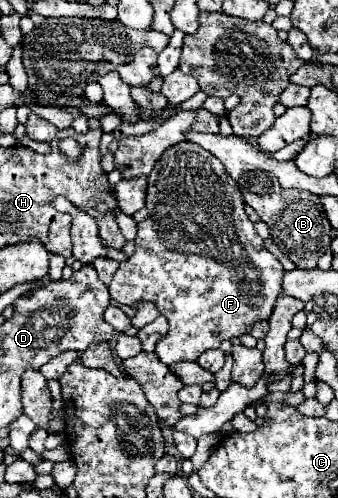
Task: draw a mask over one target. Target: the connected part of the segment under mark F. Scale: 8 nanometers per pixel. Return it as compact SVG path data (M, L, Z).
M182 141L182 145L172 145L172 149L168 149L166 153L162 153L160 161L156 161L152 173L148 175L148 189L154 189L154 213L148 215L142 223L138 223L138 237L136 237L136 253L120 263L116 275L112 277L112 283L110 283L110 295L122 303L122 305L128 305L132 309L136 309L140 303L144 301L150 301L156 305L156 309L168 319L168 333L166 337L162 337L156 345L156 355L160 357L162 363L166 365L172 365L176 361L196 361L204 351L208 349L218 349L222 341L226 339L232 339L232 337L242 337L248 333L248 329L260 321L268 321L268 317L272 315L272 309L274 309L274 301L278 297L278 293L282 291L282 277L284 277L284 269L280 265L280 261L268 253L264 249L264 241L262 237L256 233L252 221L248 219L246 211L244 211L244 197L236 185L236 181L232 181L232 177L228 177L224 165L208 151L200 149L196 143L190 143L190 141Z

